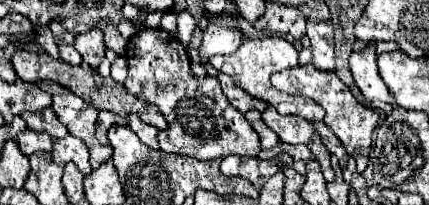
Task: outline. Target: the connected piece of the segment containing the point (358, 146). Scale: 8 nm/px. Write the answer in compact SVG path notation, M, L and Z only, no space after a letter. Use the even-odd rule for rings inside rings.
M313 63L309 65L297 65L285 71L279 71L271 77L271 83L275 89L291 93L291 95L303 95L313 99L315 103L319 103L325 109L325 125L339 137L339 141L343 143L345 151L355 157L357 161L357 171L363 173L369 161L369 151L371 151L371 135L373 129L379 123L379 115L377 111L373 111L371 107L365 107L363 103L359 103L353 93L349 91L349 87L337 77L335 71L319 71Z

